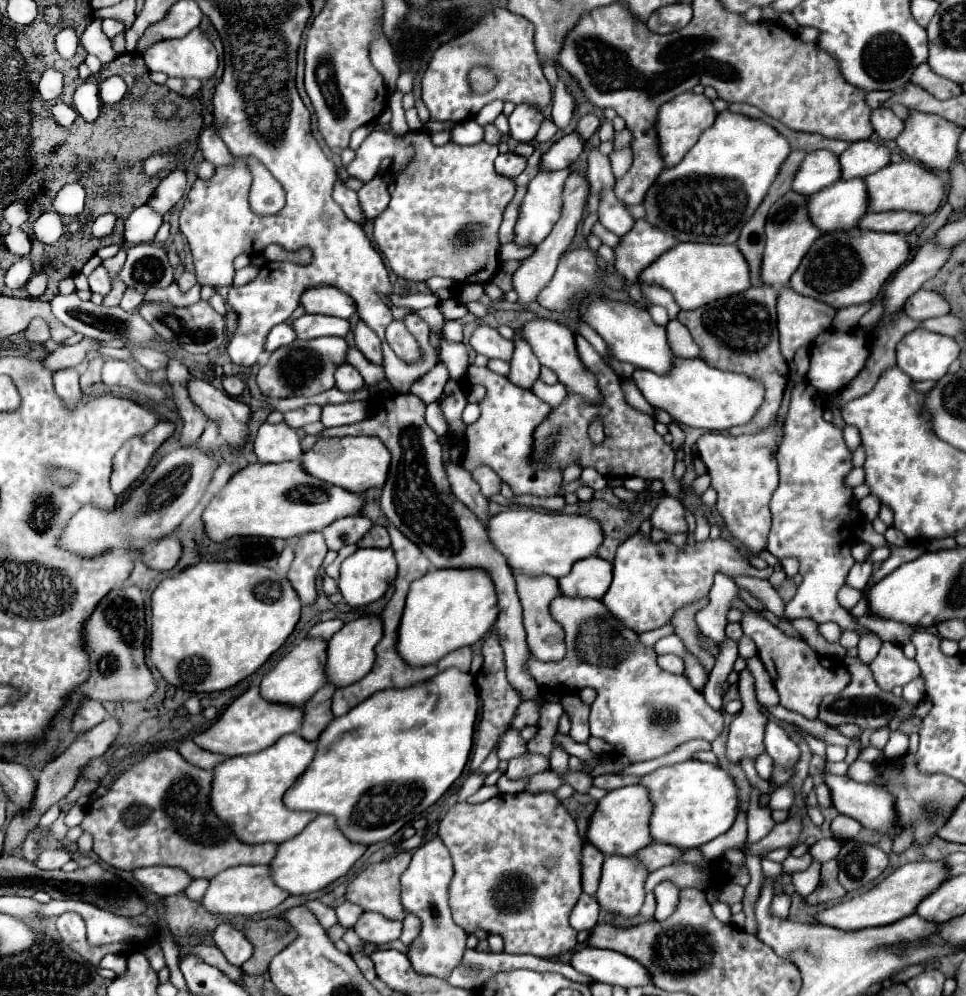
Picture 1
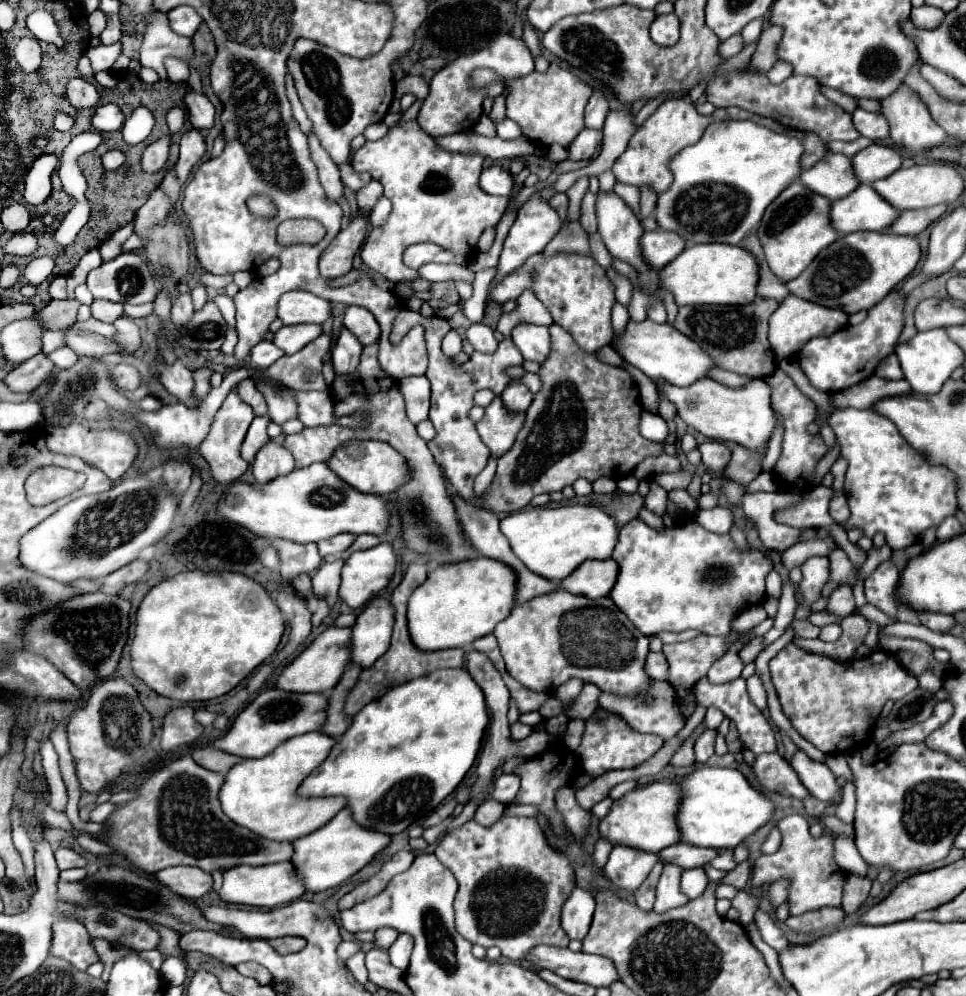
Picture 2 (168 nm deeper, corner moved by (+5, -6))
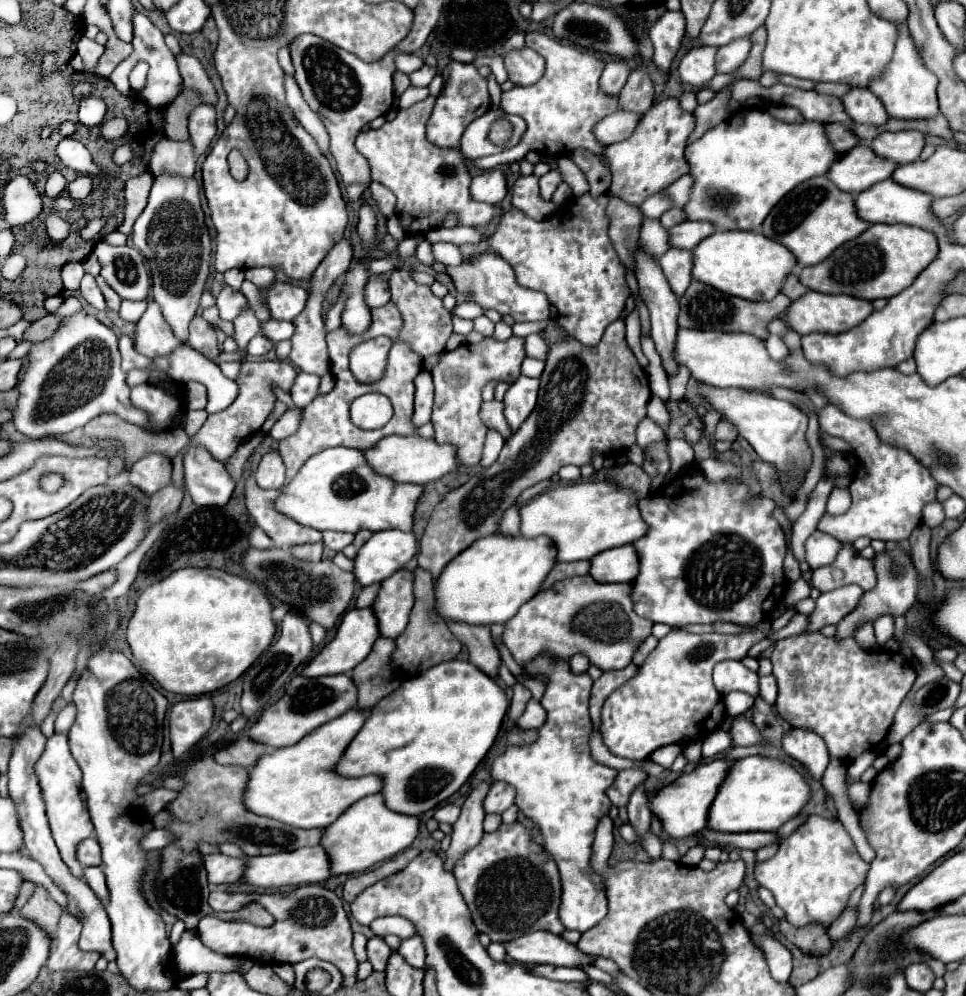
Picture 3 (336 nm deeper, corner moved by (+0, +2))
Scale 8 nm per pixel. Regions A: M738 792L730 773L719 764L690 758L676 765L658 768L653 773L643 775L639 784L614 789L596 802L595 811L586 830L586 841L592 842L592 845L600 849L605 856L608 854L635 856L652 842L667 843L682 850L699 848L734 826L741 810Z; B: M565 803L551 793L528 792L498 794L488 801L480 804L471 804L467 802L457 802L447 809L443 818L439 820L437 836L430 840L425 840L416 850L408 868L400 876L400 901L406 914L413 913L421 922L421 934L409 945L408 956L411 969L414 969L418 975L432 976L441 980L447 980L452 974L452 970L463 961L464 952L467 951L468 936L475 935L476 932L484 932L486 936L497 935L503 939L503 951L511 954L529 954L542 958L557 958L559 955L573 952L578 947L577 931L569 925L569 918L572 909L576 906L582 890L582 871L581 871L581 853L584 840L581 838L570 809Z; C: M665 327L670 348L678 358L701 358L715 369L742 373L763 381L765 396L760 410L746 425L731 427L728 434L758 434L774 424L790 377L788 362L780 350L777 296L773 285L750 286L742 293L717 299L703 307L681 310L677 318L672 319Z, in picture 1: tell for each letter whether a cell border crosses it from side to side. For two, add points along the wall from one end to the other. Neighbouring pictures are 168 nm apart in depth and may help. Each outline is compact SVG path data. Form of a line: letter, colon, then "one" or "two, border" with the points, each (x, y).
A: two, border (638, 784), (649, 792), (653, 802), (649, 819), (653, 841)
B: two, border (436, 836), (447, 849), (453, 866), (453, 876), (448, 885), (452, 919), (469, 935)
C: two, border (677, 317), (686, 327), (692, 340), (699, 347), (701, 357)

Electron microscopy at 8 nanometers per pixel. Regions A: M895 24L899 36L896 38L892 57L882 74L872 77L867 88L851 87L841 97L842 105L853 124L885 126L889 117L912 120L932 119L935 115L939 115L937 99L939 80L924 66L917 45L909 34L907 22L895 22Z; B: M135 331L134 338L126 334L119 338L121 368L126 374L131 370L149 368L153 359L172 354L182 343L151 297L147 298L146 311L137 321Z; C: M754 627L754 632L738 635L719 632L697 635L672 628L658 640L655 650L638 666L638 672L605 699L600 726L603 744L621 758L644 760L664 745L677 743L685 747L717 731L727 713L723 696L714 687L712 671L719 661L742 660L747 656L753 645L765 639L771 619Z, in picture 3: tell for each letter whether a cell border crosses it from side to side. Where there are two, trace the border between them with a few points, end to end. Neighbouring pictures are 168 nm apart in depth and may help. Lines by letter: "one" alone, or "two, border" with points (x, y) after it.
A: two, border (866, 88), (883, 104), (885, 112), (889, 116)
B: two, border (133, 338), (133, 347), (151, 360)
C: one

